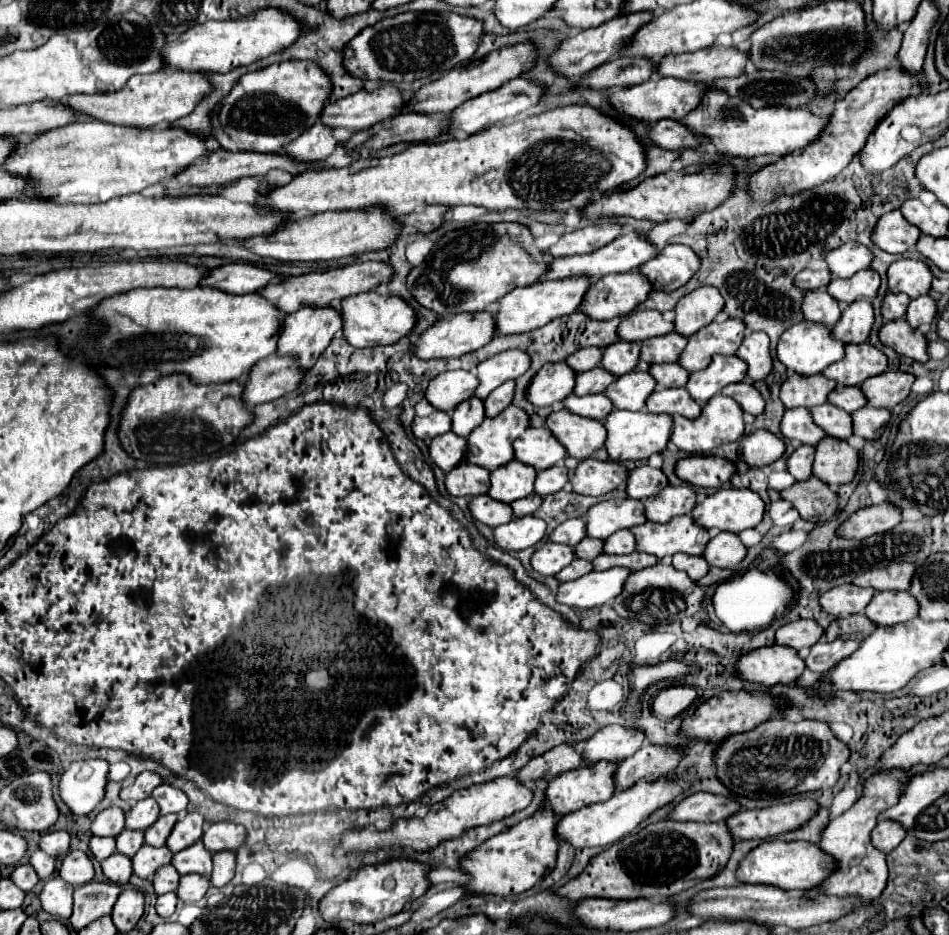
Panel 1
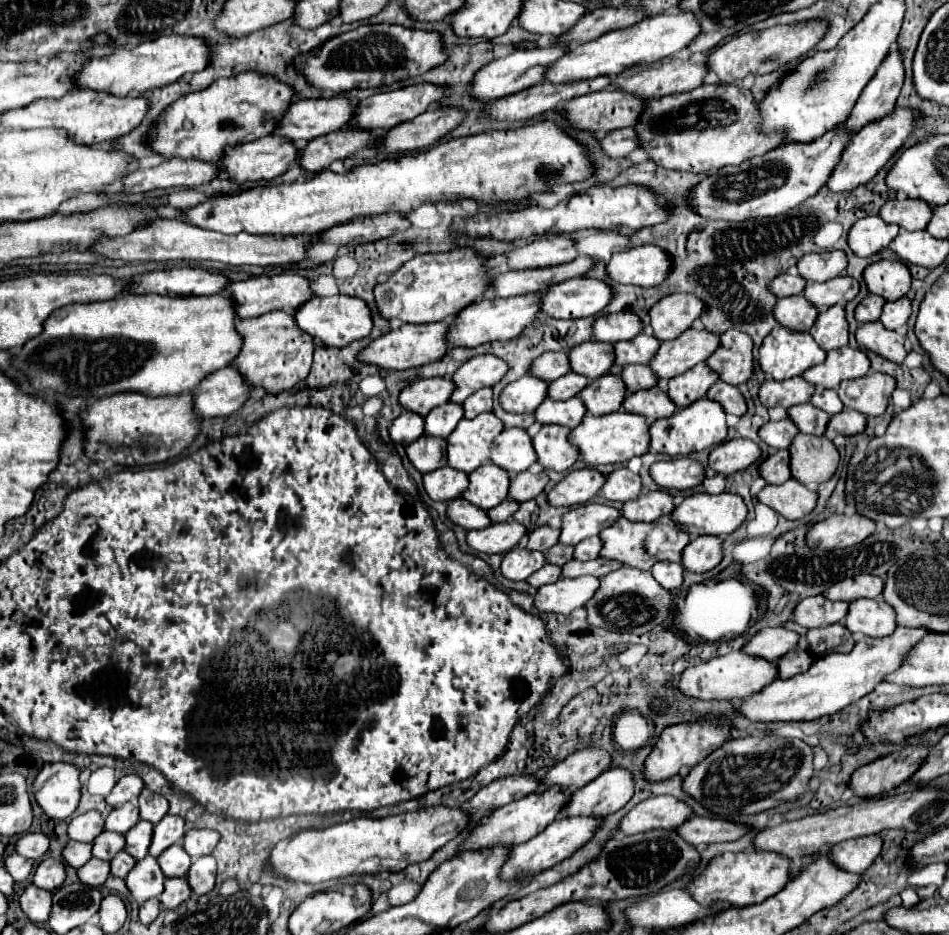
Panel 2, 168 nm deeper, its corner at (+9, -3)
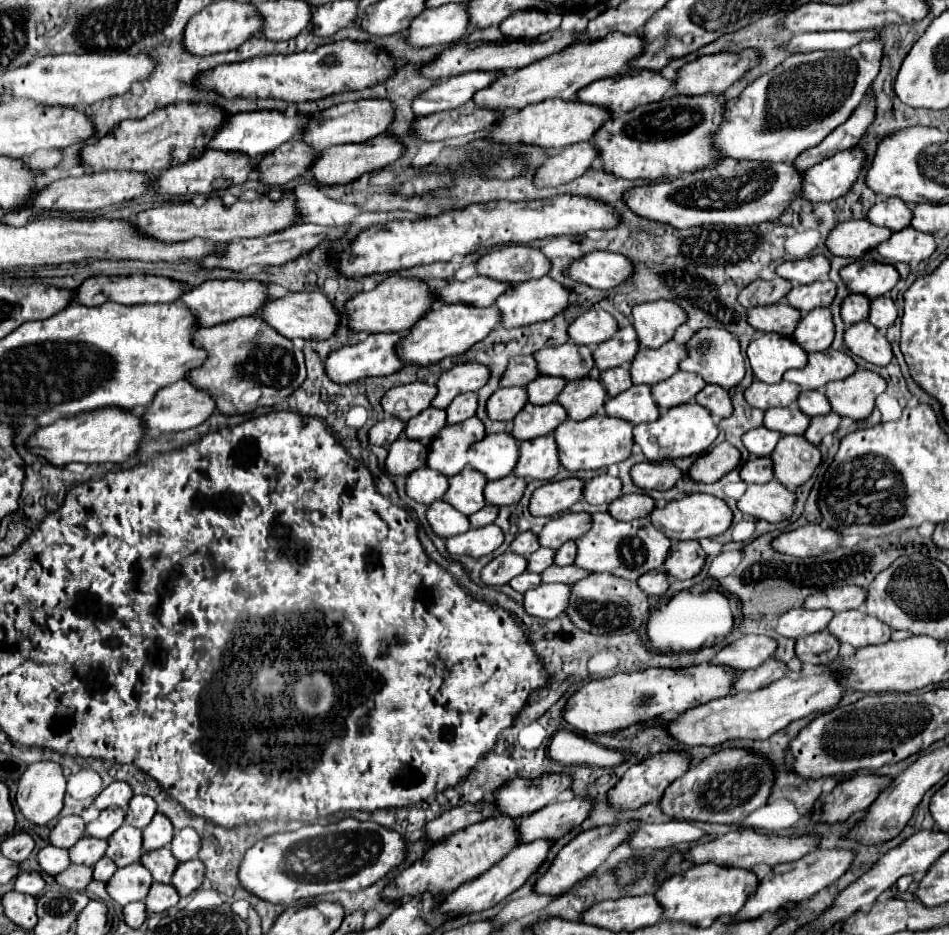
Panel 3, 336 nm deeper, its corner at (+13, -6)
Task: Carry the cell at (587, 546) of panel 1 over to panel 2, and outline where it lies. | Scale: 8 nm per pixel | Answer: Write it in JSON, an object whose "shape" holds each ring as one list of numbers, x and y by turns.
{"shape":[[555,544,549,552,547,552,547,562,549,564,557,564,563,566,569,560,573,560,573,546,565,546,565,544]]}

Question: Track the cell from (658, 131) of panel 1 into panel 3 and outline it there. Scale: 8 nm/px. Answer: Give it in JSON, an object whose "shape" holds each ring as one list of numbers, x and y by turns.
{"shape":[[589,141,567,145,563,151,551,155,537,171,535,185,537,187,559,187,583,175,591,163,597,159,597,149]]}

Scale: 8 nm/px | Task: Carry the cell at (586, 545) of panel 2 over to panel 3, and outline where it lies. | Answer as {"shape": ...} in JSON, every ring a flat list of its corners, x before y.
{"shape":[[567,541,567,543,563,543,563,545,557,549,553,563,555,563,555,565,571,565,573,559,575,559,575,553,577,553,575,543,573,543,573,541]]}

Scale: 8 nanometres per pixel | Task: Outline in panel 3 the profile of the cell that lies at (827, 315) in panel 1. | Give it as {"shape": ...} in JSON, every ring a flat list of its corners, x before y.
{"shape":[[781,301,775,305,765,305,765,307,753,307,747,311,749,325,757,331,773,331,785,337,791,337,795,331,801,313,795,307,789,307,789,303]]}

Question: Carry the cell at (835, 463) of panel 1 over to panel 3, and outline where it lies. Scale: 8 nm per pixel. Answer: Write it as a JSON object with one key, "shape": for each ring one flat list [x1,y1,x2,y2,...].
{"shape":[[783,435,769,459,773,461,775,479,793,491,813,475,821,463,821,453,805,437]]}

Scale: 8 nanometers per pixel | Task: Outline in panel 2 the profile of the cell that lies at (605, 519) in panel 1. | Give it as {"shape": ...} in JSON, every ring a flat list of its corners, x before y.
{"shape":[[585,504,563,516,563,528,559,542,579,544,589,536,601,534,609,524,615,524,621,518,621,512,607,504]]}

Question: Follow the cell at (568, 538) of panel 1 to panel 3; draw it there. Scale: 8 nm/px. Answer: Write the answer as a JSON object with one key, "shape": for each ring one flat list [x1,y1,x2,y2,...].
{"shape":[[525,531,525,533,519,533,513,543,509,545,509,551,517,553,517,555,523,555,523,557,529,557,533,551,539,549,539,543,537,543,537,535,531,533,531,531]]}

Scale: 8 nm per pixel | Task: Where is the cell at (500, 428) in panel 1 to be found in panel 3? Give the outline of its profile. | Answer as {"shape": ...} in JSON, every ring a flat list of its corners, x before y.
{"shape":[[477,417,457,425,445,425,429,445,427,467,445,477,453,477,465,467,467,449,485,437,485,427]]}

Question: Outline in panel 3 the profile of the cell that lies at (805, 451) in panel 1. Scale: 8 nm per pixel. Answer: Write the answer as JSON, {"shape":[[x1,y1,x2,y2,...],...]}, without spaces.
{"shape":[[753,457,741,465,739,477,745,483,767,483,773,479,773,463,767,457]]}

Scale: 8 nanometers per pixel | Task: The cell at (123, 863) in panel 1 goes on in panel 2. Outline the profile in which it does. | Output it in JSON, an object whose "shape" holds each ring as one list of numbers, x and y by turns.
{"shape":[[91,858,91,860,79,870,79,878,81,878,81,882,85,882,85,884,89,884,89,886,103,886,105,880,109,878,109,862]]}

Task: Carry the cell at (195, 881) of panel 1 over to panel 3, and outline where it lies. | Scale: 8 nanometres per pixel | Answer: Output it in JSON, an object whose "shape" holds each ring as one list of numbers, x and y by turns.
{"shape":[[153,881,145,897,145,907,149,913,163,913,165,909,177,905,177,901,179,901,179,895,173,885,163,885,163,883]]}

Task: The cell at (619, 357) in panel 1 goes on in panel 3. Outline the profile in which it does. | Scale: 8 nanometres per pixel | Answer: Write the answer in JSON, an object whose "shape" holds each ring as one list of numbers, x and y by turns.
{"shape":[[565,343,561,347,545,347,541,351,535,351,533,357,537,359,539,373,563,377,567,381,583,379,595,365,591,349,575,343]]}

